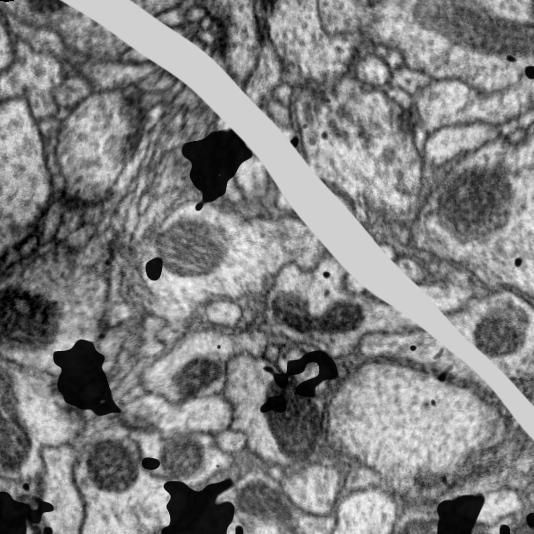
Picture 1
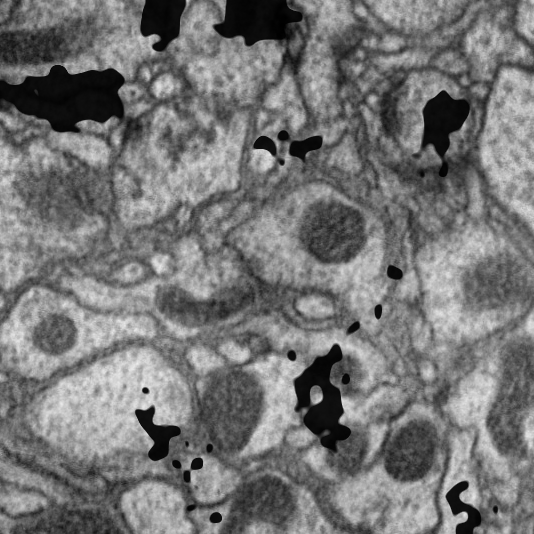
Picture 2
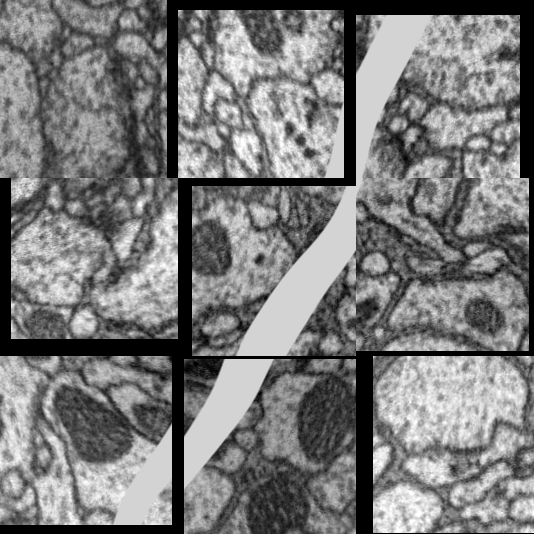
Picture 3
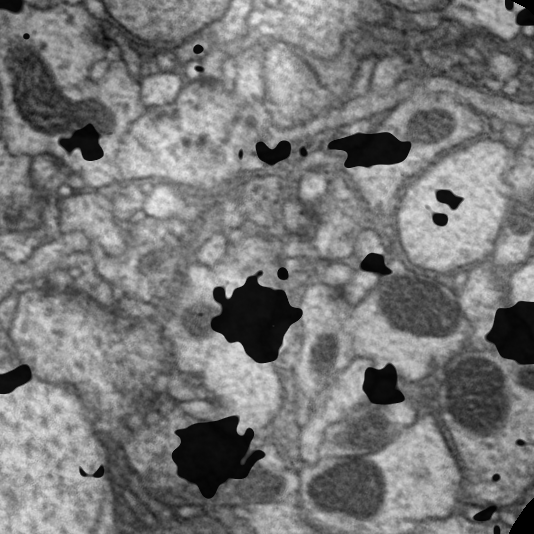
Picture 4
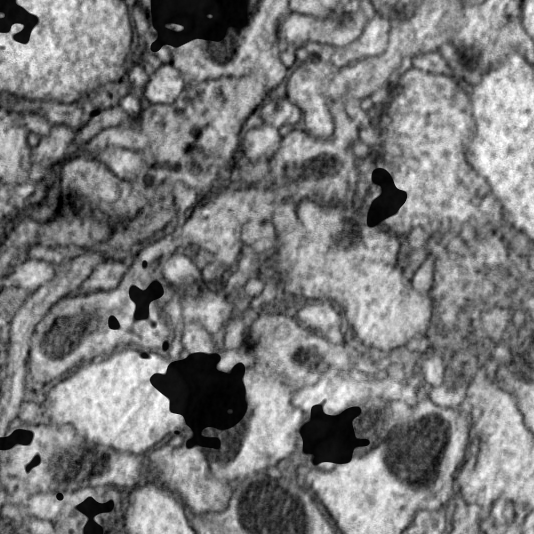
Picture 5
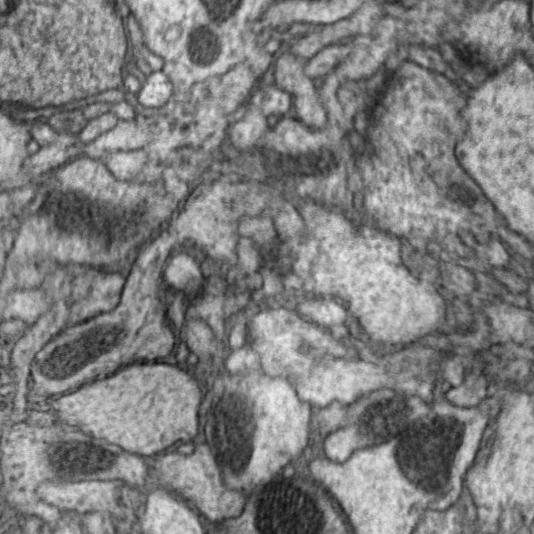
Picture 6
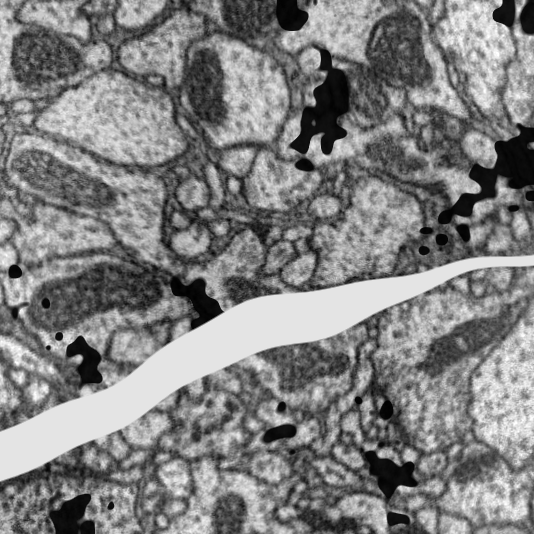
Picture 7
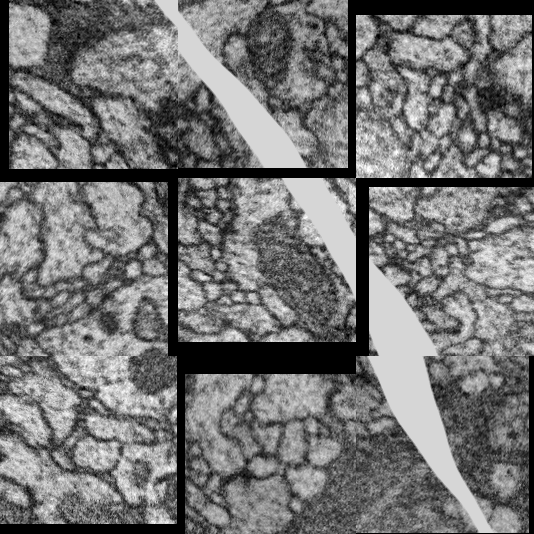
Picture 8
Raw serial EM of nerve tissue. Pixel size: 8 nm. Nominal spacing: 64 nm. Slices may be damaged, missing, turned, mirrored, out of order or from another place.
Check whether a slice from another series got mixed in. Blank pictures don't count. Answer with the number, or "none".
8

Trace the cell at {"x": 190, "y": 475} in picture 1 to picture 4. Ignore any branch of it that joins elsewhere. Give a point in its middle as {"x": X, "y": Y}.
{"x": 368, "y": 427}

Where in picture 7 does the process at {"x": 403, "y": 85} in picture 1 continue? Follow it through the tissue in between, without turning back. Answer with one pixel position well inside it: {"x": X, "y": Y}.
{"x": 96, "y": 461}

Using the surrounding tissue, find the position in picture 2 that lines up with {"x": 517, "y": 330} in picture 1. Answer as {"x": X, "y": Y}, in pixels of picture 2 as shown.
{"x": 33, "y": 326}

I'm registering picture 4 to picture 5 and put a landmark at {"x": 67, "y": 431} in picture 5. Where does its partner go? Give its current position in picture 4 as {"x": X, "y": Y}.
{"x": 509, "y": 177}

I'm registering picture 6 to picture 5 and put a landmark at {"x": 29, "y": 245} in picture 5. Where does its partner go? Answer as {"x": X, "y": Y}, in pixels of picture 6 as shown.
{"x": 28, "y": 267}

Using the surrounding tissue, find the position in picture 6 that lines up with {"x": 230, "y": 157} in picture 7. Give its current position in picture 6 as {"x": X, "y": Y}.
{"x": 239, "y": 371}

